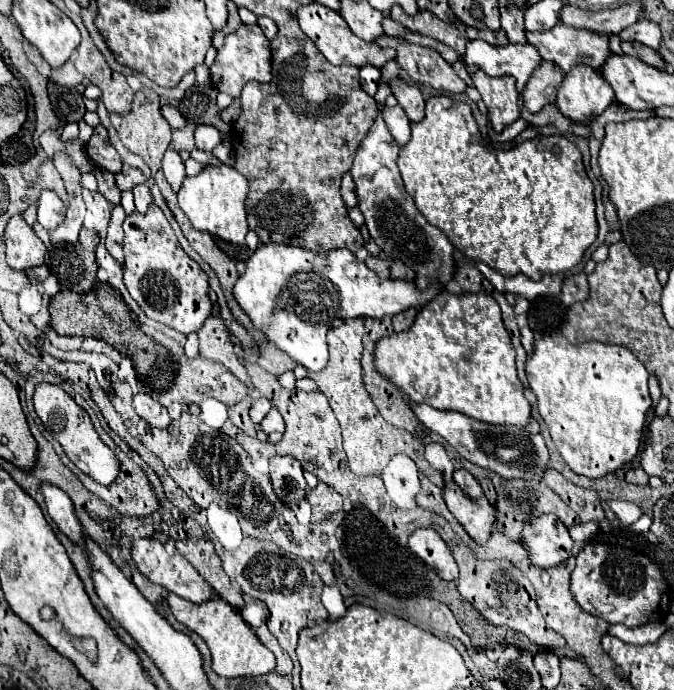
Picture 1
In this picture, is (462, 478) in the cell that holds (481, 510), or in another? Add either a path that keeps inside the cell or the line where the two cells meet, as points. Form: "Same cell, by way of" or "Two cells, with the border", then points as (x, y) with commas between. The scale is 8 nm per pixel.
Two cells, with the border (453, 480), (453, 482), (456, 483), (456, 485), (464, 492), (464, 495), (467, 495), (470, 499), (476, 500), (483, 496)

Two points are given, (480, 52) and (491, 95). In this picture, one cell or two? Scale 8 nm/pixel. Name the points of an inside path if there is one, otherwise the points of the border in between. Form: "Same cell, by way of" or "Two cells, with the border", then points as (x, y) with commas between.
Two cells, with the border (475, 70), (483, 71), (486, 75), (489, 76), (511, 75), (514, 79), (516, 79), (516, 88), (519, 93), (518, 102), (520, 110)

